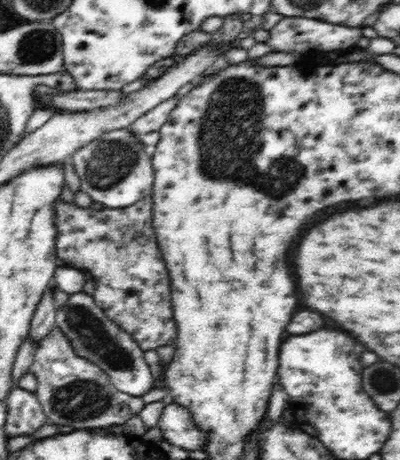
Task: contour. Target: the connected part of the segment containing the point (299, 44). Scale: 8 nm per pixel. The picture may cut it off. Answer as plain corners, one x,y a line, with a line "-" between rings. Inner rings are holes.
283,17
283,19
268,31
266,44
273,52
299,52
310,55
323,51
339,51
356,47
357,40
362,37
359,27
335,25
323,22
321,19

